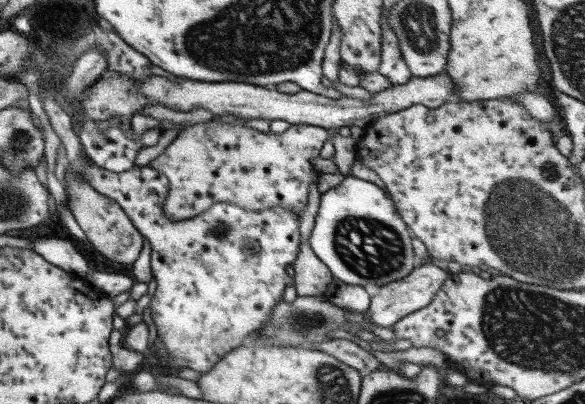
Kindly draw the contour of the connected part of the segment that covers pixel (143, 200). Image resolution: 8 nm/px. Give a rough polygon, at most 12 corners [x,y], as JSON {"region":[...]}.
{"region":[[70,167],[151,245],[149,308],[171,366],[209,371],[293,284],[300,215],[215,203],[165,215],[168,178]]}

